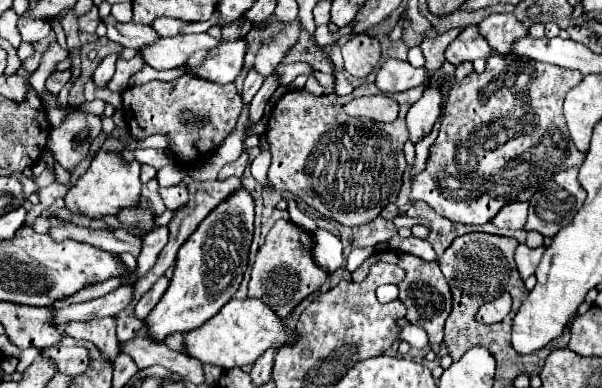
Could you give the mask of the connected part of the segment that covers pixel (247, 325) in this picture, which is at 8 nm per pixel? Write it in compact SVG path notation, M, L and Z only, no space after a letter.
M232 299L202 329L194 329L194 333L186 333L184 339L186 339L186 349L190 357L198 359L200 363L232 369L232 367L254 365L254 361L266 349L280 349L284 345L296 343L298 333L296 329L286 327L282 319L260 299L244 299L244 301Z

